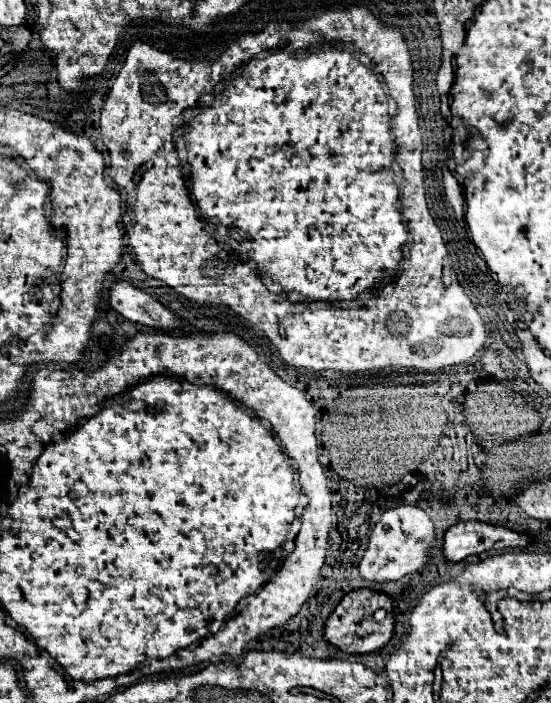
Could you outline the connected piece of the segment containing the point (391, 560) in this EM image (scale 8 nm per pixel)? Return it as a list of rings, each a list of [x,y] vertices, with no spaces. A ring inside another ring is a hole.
[[[400,504],[382,514],[380,522],[374,526],[368,542],[368,550],[360,562],[360,576],[376,582],[400,580],[406,574],[418,572],[432,562],[432,544],[436,540],[430,516],[418,506]]]

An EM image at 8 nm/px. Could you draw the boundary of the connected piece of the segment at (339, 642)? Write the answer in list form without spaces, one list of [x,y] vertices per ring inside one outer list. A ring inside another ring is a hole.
[[[356,588],[352,592],[348,592],[340,604],[336,606],[336,610],[330,614],[324,636],[330,644],[334,644],[336,648],[348,652],[348,654],[364,654],[364,652],[376,652],[380,648],[384,648],[390,638],[394,634],[394,598],[386,592],[376,592],[370,588]],[[384,608],[388,614],[382,622],[374,622],[372,614],[374,610]]]

